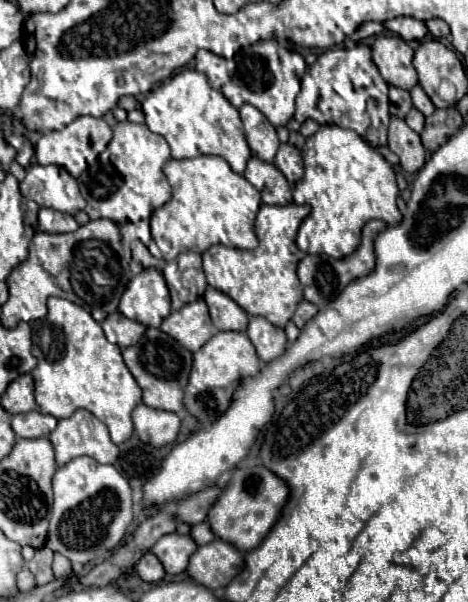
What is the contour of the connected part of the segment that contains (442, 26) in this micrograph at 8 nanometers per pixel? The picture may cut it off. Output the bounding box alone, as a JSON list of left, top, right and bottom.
[426,19,450,39]

